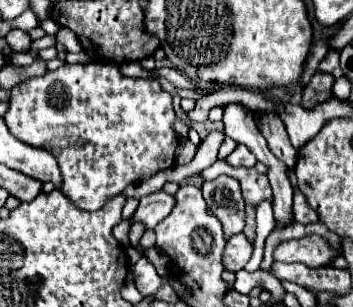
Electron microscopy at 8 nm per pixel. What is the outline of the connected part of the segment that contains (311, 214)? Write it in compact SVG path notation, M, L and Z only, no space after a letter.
M295 191L295 203L293 203L293 213L295 213L295 221L299 223L315 223L319 221L319 215L315 209L307 207L307 199L303 199L301 191Z

